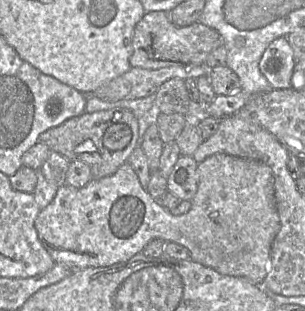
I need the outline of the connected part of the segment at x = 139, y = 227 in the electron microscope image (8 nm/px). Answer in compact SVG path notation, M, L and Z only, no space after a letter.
M214 154L198 163L198 188L189 211L175 216L153 200L144 189L137 174L124 163L110 176L92 179L86 186L75 188L67 183L60 186L53 201L41 209L35 219L40 241L55 263L73 270L87 267L107 267L125 262L142 252L152 239L173 242L188 249L190 259L222 275L244 278L262 285L268 273L273 240L280 229L280 218L274 197L274 177L271 168L263 162Z

